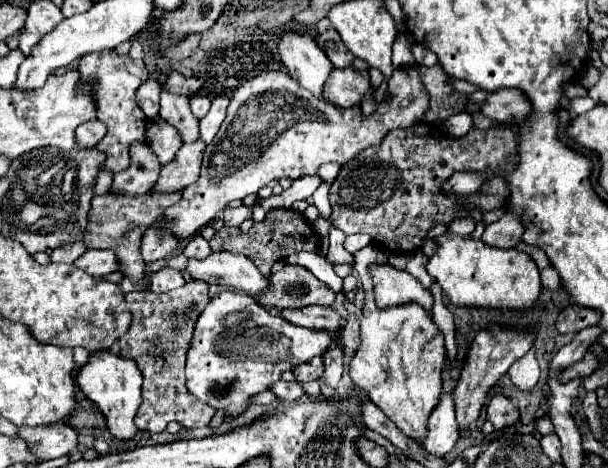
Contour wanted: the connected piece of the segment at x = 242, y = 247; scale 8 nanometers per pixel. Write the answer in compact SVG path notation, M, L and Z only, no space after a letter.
M275 209L269 211L263 223L255 223L253 229L249 229L247 233L241 233L239 229L233 227L223 227L221 231L217 231L213 235L213 239L209 241L211 249L217 251L231 251L231 253L241 253L245 257L249 257L259 271L263 271L263 275L271 275L269 269L275 261L287 259L291 253L297 251L319 251L319 235L313 231L313 227L305 221L305 217L301 213L295 213L293 209Z

